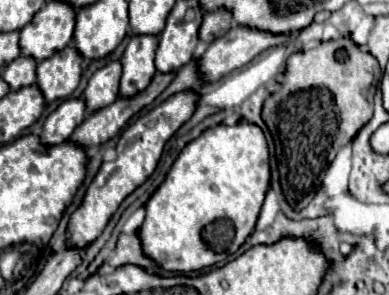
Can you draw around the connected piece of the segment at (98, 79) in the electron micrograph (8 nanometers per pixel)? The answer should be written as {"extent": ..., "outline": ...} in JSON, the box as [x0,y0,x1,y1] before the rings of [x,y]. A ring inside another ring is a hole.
{"extent":[82,62,122,112],"outline":[[[110,62],[108,66],[100,68],[88,82],[82,98],[86,104],[86,110],[98,112],[100,108],[106,108],[118,98],[118,82],[120,82],[122,66],[120,62]]]}

